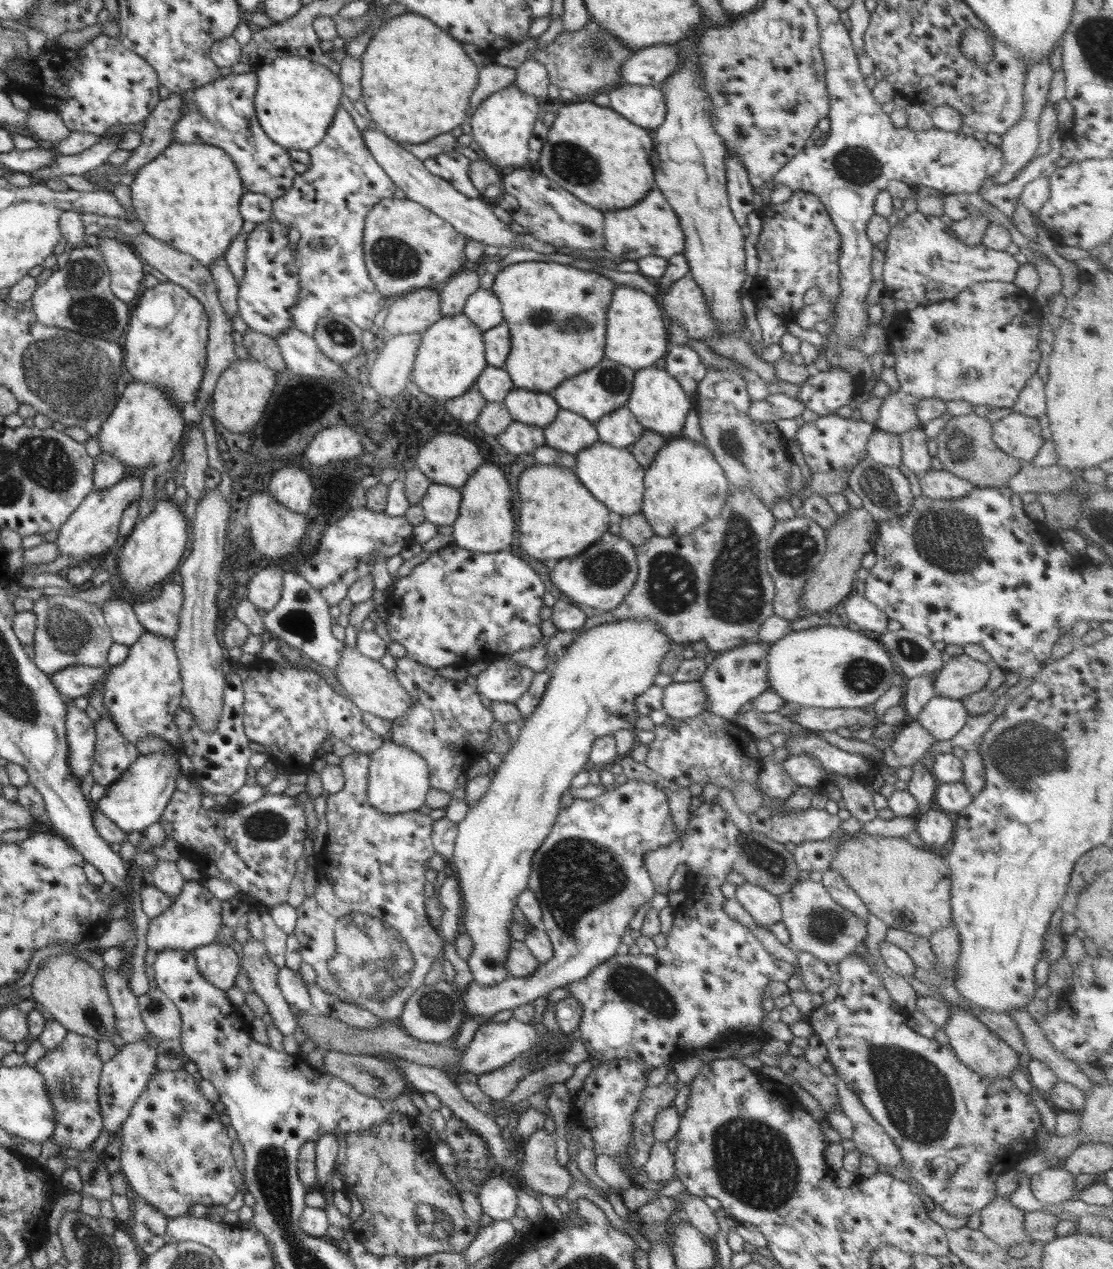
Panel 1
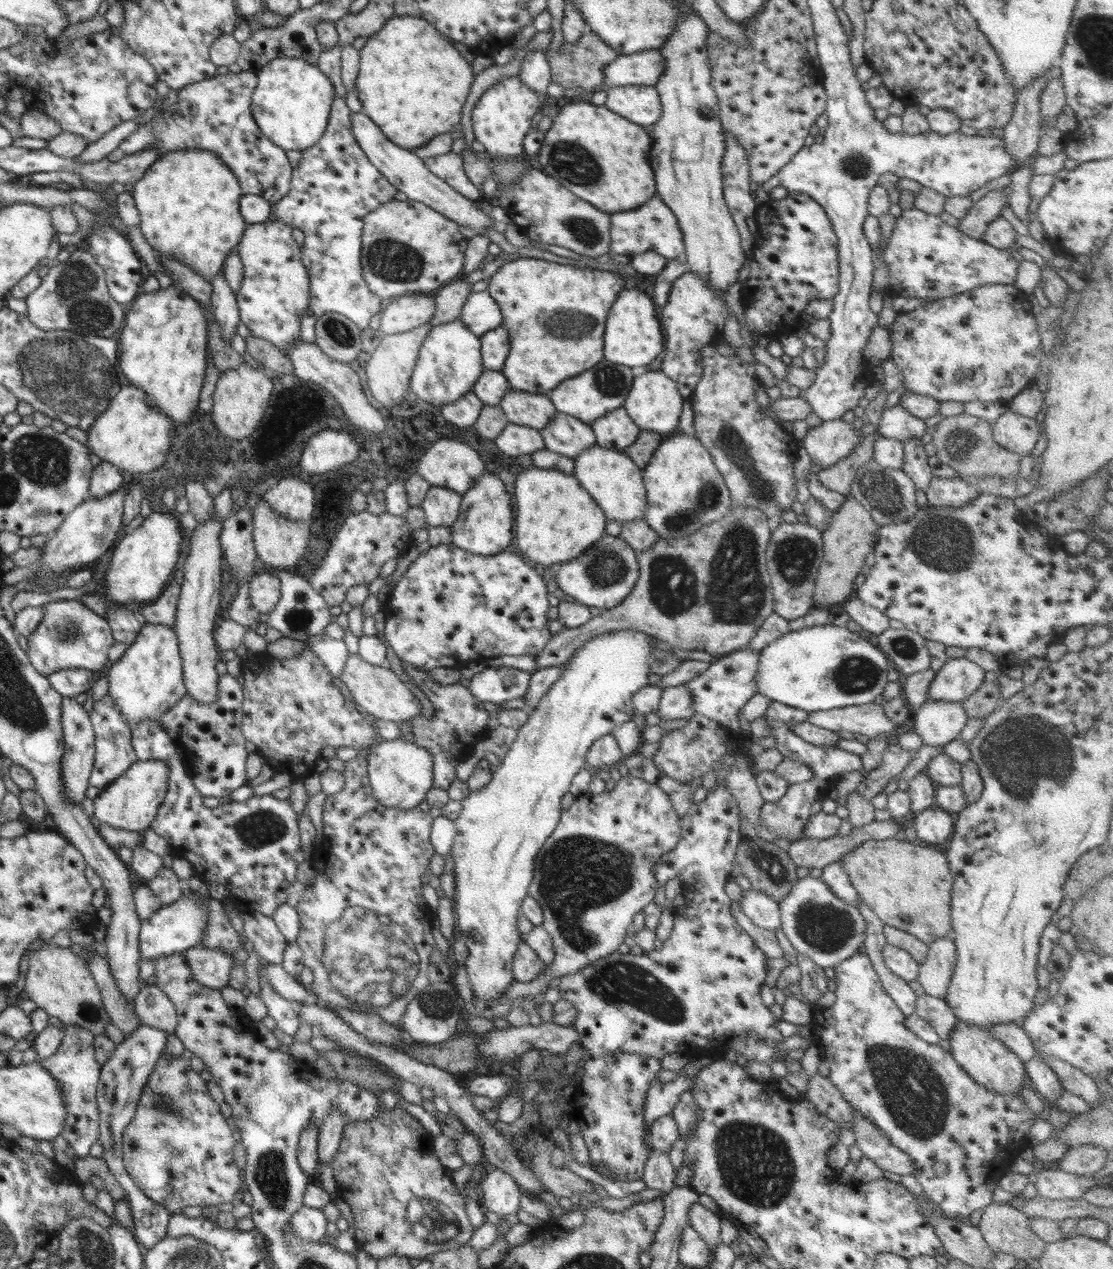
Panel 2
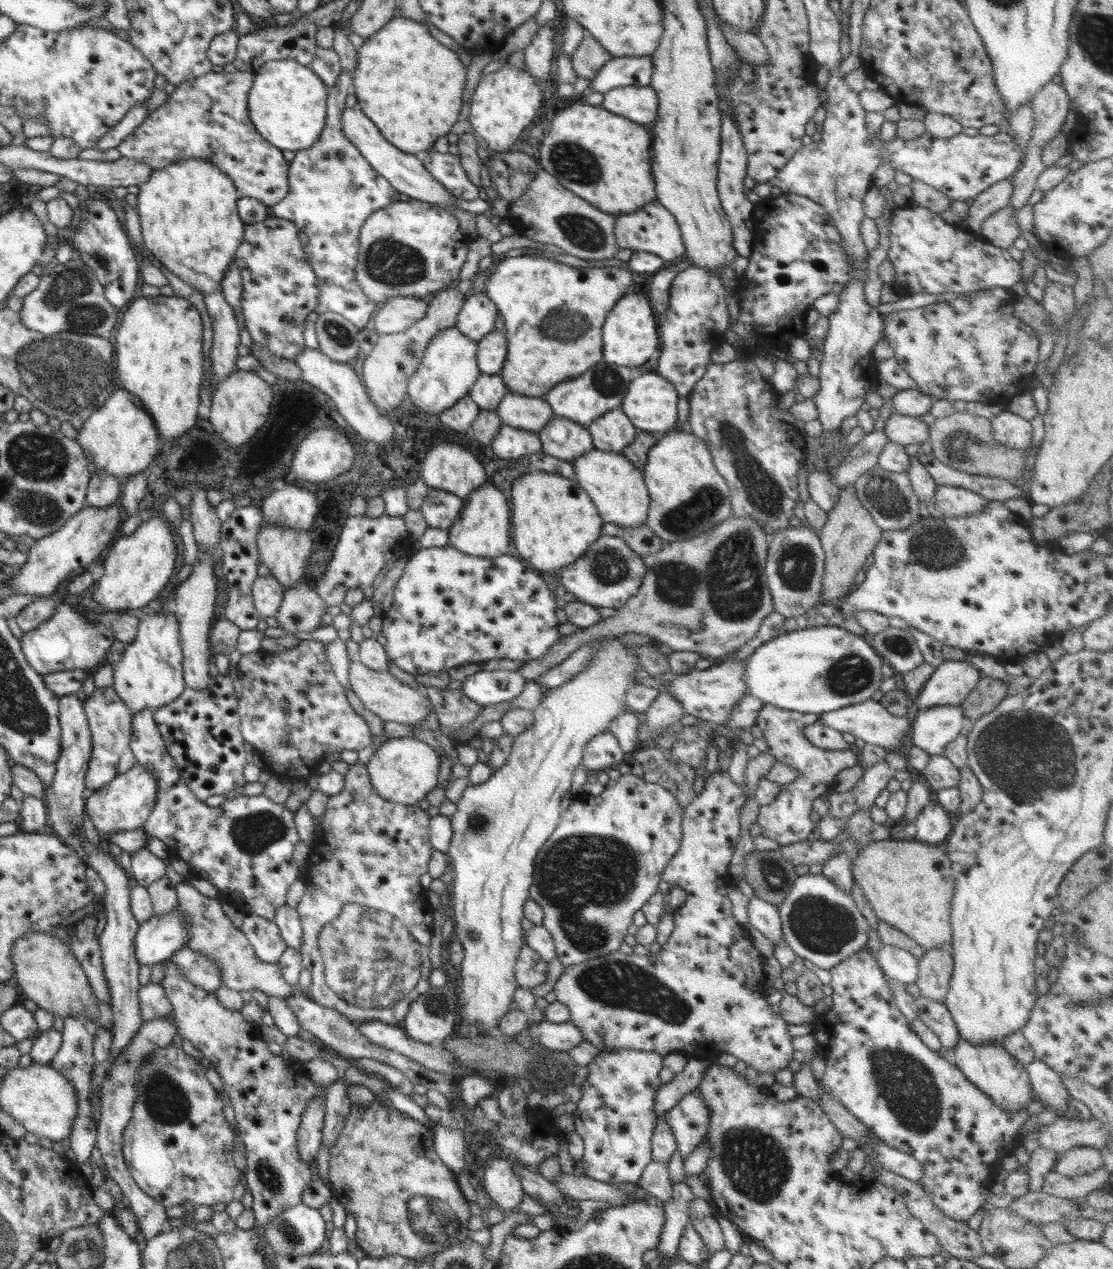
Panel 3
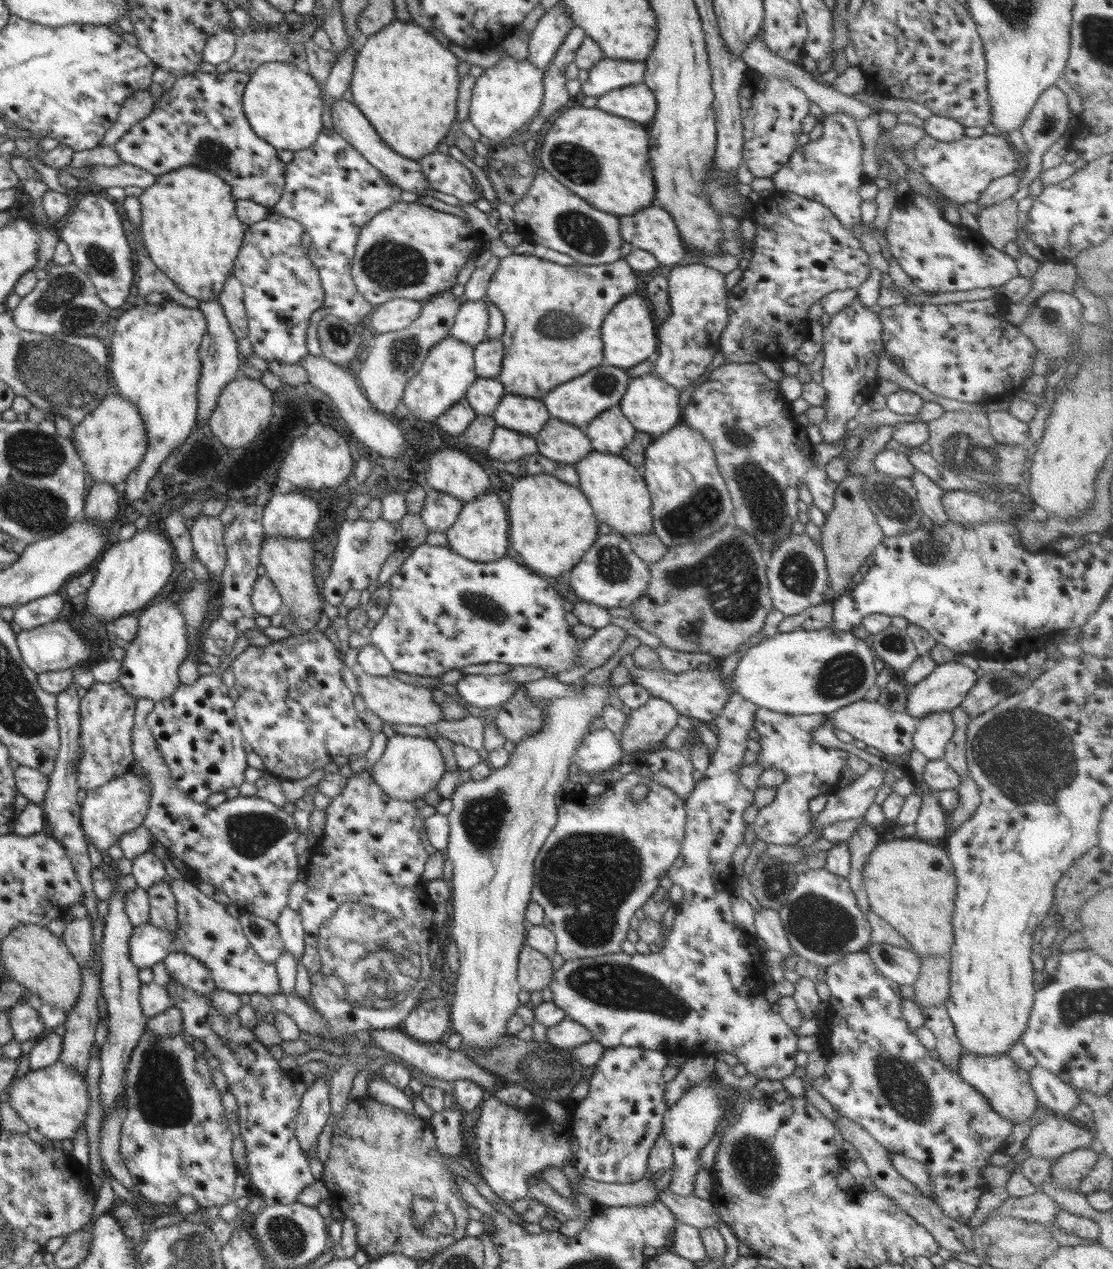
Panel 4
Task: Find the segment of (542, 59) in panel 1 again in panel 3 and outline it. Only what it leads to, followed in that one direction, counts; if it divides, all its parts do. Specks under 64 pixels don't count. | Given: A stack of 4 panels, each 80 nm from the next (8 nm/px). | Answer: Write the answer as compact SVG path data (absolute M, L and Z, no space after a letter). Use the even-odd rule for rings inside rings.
M589 34L582 39L580 46L572 54L572 66L578 77L586 78L592 82L596 71L611 60L610 54Z

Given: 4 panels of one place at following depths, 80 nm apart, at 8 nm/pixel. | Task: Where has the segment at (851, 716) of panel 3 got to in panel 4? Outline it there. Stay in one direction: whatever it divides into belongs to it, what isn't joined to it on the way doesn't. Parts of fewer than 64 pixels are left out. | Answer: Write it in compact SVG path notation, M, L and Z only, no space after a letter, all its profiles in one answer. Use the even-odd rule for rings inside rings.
M862 699L846 706L840 707L836 712L830 713L835 728L851 734L856 740L862 740L864 744L877 748L884 757L902 763L911 750L915 749L912 742L916 725L919 719L910 713L888 710L876 701Z

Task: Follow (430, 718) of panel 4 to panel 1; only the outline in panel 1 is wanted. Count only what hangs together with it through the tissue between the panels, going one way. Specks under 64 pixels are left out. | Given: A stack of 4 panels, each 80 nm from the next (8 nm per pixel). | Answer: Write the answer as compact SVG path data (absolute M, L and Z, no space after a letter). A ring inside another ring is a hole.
M345 644L340 666L336 669L336 678L344 687L349 699L362 711L370 712L393 721L395 718L402 717L408 712L411 705L410 695L400 686L395 672L386 670L379 662L370 660L368 656L360 654L357 648L349 647Z

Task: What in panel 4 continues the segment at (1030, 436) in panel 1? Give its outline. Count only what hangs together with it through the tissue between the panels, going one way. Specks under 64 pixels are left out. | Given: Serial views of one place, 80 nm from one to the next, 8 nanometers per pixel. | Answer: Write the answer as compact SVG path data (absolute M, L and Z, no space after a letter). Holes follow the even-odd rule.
M1008 411L987 413L991 435L1005 445L1028 445L1030 443L1029 428L1025 422Z

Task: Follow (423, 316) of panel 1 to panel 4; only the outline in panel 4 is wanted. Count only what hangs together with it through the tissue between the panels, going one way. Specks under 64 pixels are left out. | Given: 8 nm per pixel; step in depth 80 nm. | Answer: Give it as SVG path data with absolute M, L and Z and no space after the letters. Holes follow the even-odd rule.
M393 298L384 304L374 306L367 318L369 329L374 328L373 334L400 331L410 327L410 323L418 318L421 303L409 298Z

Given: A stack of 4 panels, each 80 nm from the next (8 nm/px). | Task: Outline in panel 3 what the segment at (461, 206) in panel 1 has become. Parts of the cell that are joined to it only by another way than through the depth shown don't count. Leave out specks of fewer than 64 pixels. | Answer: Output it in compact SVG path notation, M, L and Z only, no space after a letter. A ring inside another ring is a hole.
M344 107L342 112L341 125L345 137L362 153L362 156L370 163L370 166L376 170L377 174L387 180L400 194L406 194L411 199L427 202L444 208L457 208L456 197L450 194L444 186L430 174L416 155L405 153L403 150L392 146L383 136L382 133L374 126L370 118L366 118L358 107Z

